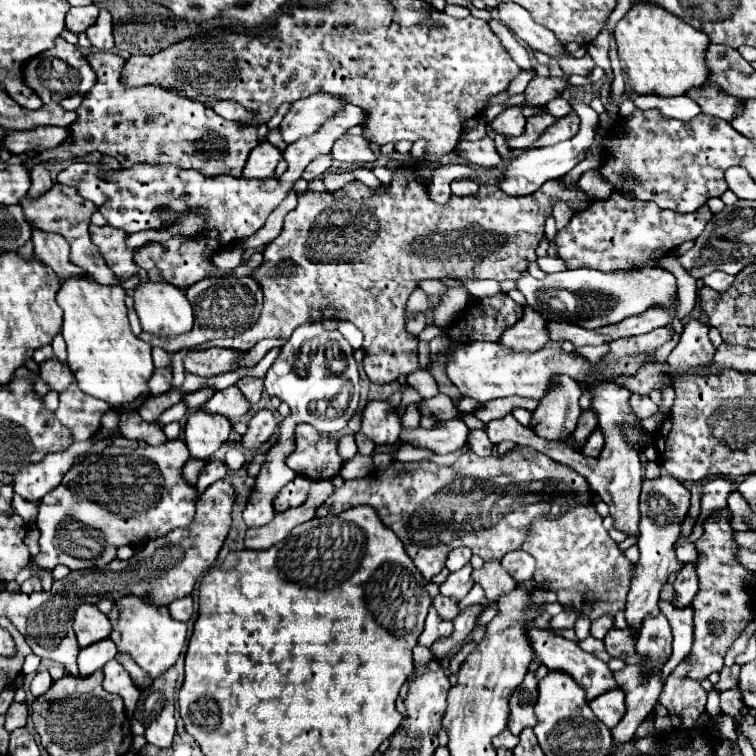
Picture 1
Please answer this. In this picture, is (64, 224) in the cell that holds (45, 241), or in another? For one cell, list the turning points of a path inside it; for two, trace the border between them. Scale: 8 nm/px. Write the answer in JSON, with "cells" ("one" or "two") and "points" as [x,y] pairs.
{"cells":"two","points":[[32,227],[38,227],[44,231],[62,234],[70,246],[70,261],[73,262],[73,264],[79,266],[80,269],[83,269],[84,273]]}

